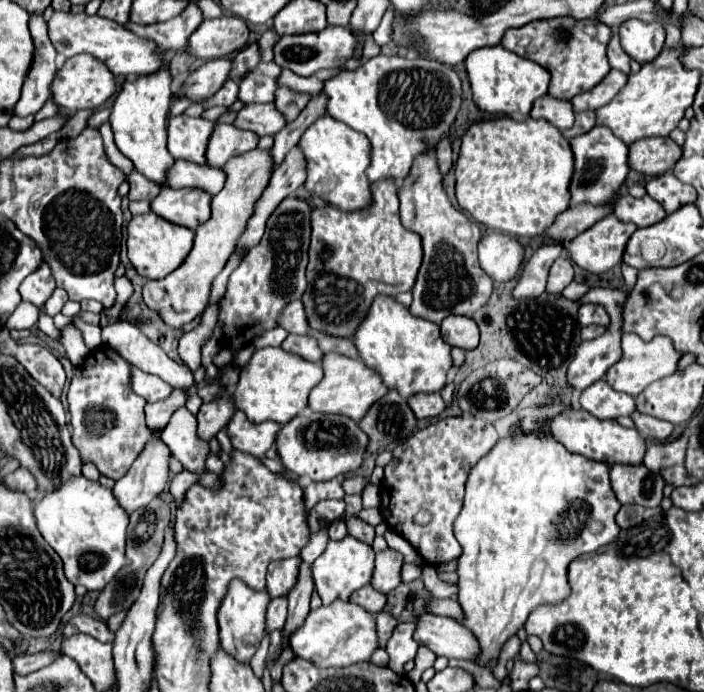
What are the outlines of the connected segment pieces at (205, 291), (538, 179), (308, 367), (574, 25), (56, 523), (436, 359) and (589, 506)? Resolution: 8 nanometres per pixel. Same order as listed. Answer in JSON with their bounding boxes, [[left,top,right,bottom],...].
[[144,149,272,331],[456,117,574,237],[234,347,324,423],[502,17,610,99],[32,475,128,591],[354,297,452,397],[454,393,620,669]]

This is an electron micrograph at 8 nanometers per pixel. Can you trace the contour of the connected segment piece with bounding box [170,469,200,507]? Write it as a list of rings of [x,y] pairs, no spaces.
[[[182,469],[182,473],[178,473],[178,475],[172,477],[172,481],[170,481],[170,495],[174,497],[176,507],[184,501],[186,491],[188,491],[192,485],[196,485],[198,479],[200,479],[200,475],[198,475],[198,473],[188,473],[188,469]]]

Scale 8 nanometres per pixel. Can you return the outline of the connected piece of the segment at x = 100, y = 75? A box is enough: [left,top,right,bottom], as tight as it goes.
[50,53,116,113]

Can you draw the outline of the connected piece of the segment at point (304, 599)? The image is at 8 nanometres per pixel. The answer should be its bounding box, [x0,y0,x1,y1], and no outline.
[284,563,314,635]

